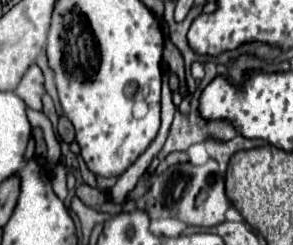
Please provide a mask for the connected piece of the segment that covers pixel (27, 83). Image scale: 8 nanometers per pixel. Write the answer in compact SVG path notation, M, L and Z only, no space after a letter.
M32 64L28 68L28 72L24 74L22 82L16 88L16 94L26 102L26 106L30 106L34 110L42 110L44 78L42 78L42 70L36 64Z

